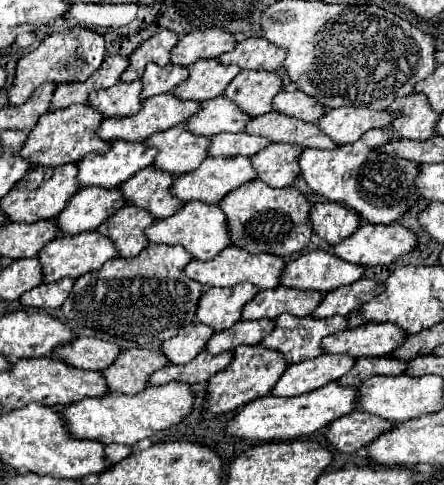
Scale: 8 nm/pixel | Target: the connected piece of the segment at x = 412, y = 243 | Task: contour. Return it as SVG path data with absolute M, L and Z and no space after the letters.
M362 223L360 229L344 239L342 243L334 245L334 255L360 265L390 265L402 255L414 251L418 245L418 237L394 223L394 225L370 225Z

